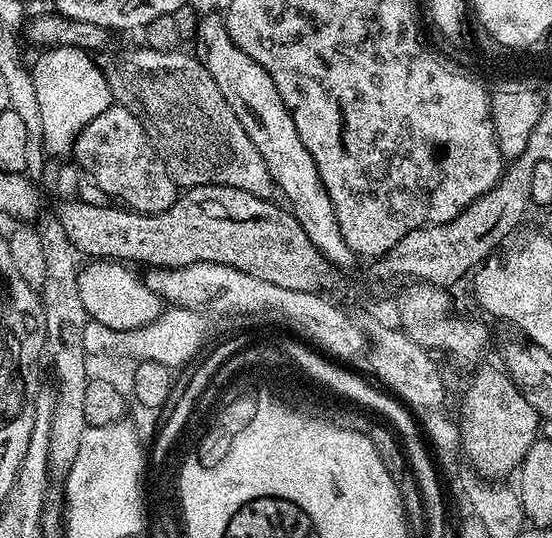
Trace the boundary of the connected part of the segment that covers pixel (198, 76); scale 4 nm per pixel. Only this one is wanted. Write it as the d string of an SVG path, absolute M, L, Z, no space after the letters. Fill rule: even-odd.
M139 48L140 51L112 51L102 59L104 76L112 90L112 98L125 111L139 117L147 133L148 142L155 149L156 155L164 163L168 175L182 189L201 187L204 184L220 184L230 188L242 189L263 199L271 198L274 184L266 169L265 162L258 149L247 136L246 131L234 117L234 111L219 92L214 77L201 60L193 54L182 53L183 50L160 53L158 50Z

